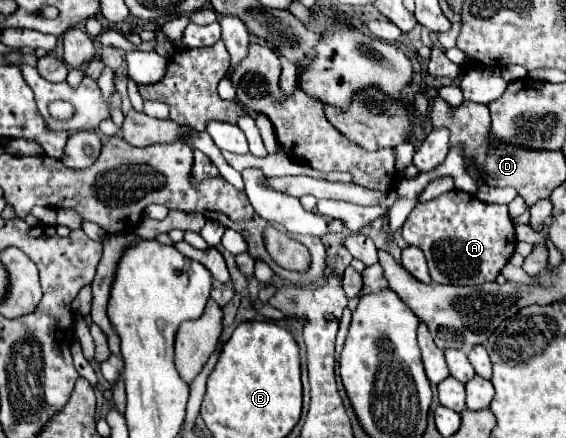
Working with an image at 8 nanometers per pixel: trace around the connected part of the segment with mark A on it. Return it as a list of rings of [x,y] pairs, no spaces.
[[[456,189],[438,199],[418,203],[402,225],[402,237],[406,245],[424,251],[430,277],[440,285],[484,285],[494,281],[516,247],[506,205],[482,203],[474,195]]]

